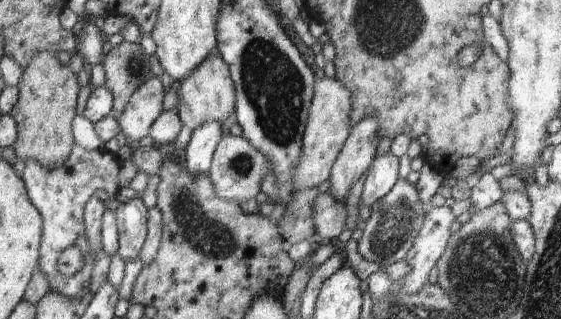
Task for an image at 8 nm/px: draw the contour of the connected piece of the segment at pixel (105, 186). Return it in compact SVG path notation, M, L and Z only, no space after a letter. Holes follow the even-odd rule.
M74 142L66 163L60 164L59 166L47 168L32 158L26 158L24 162L25 169L21 178L24 180L29 200L38 209L43 219L43 232L39 247L39 265L37 269L45 273L49 286L51 287L50 290L57 291L67 298L79 300L87 290L94 265L94 260L91 259L89 245L85 238L85 221L83 216L85 205L92 196L98 195L102 199L105 199L106 197L114 197L114 195L122 197L125 194L117 184L117 175L121 161L116 154L110 153L104 148L89 150L84 149L79 143ZM69 247L77 247L80 250L81 256L83 257L83 266L74 275L65 276L58 271L58 260L60 259L60 254Z

